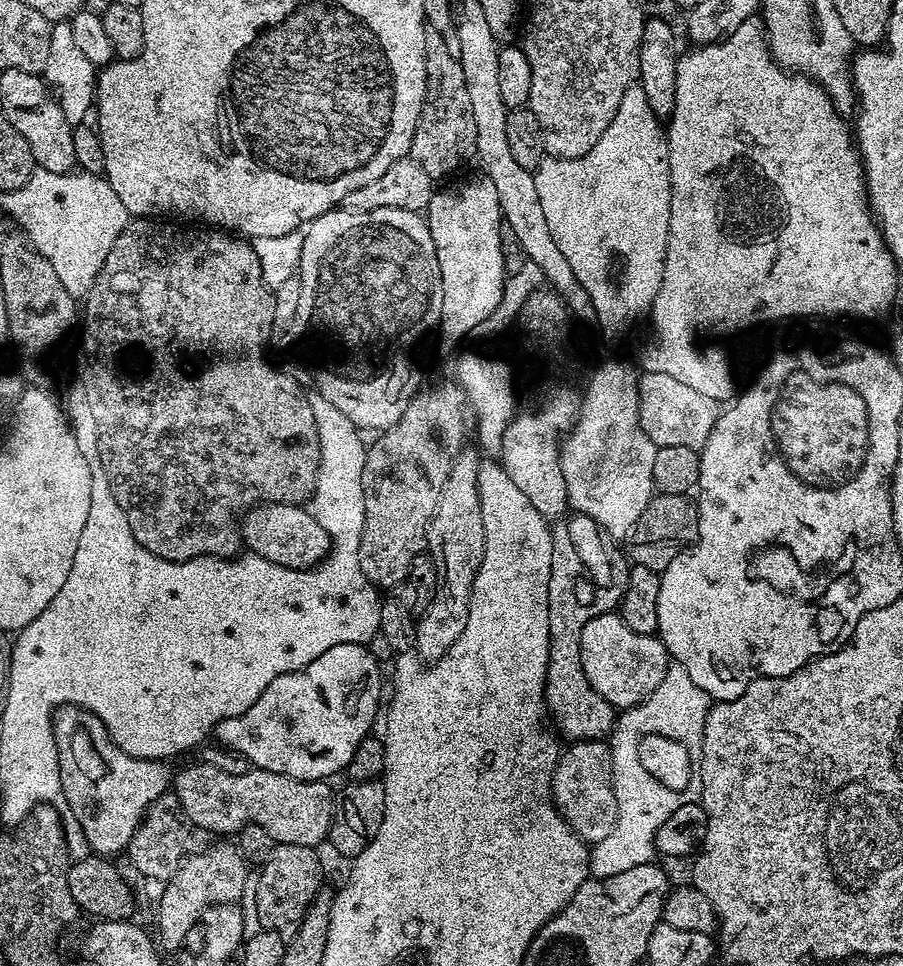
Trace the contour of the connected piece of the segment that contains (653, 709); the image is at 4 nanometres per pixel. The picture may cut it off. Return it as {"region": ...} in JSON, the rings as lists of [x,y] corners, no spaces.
{"region":[[[675,662],[669,663],[665,670],[662,682],[652,691],[644,700],[643,704],[638,704],[634,708],[621,711],[616,721],[616,727],[610,733],[610,747],[612,749],[612,785],[614,786],[614,794],[616,795],[616,821],[614,822],[614,830],[610,830],[610,834],[606,834],[606,838],[602,838],[598,843],[591,845],[590,848],[590,872],[593,877],[613,876],[614,874],[622,874],[622,870],[634,870],[634,866],[642,866],[643,864],[653,863],[657,859],[656,835],[662,826],[662,822],[666,822],[666,818],[670,818],[670,814],[674,810],[678,810],[678,806],[682,802],[684,791],[688,787],[693,787],[694,773],[698,768],[698,749],[701,740],[704,739],[704,720],[708,716],[710,707],[710,698],[698,686],[694,686],[694,682],[690,682],[690,674],[686,674],[686,670],[681,664]]]}

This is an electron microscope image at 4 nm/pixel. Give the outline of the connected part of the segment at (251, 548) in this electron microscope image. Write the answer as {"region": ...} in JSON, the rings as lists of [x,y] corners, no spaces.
{"region":[[[260,502],[239,521],[238,536],[249,553],[287,568],[311,568],[329,551],[330,537],[314,519],[311,511],[300,504]]]}

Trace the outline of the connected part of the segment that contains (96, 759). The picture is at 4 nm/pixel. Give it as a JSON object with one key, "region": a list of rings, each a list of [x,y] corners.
{"region":[[[61,704],[59,707],[55,709],[54,715],[50,720],[50,736],[54,741],[54,747],[56,750],[56,760],[58,761],[58,765],[60,764],[60,784],[64,787],[64,800],[66,803],[72,807],[72,816],[74,819],[80,823],[80,828],[84,831],[84,836],[88,839],[88,844],[93,853],[97,856],[103,856],[105,858],[116,858],[116,855],[123,853],[125,849],[128,847],[128,843],[130,842],[130,838],[133,833],[136,832],[136,827],[140,825],[141,820],[144,819],[144,811],[152,805],[153,800],[159,800],[161,797],[165,795],[164,792],[169,791],[170,788],[170,780],[168,780],[164,776],[156,776],[160,772],[160,768],[162,768],[161,761],[158,760],[137,760],[131,756],[126,755],[123,750],[118,747],[116,744],[111,742],[105,742],[103,744],[102,741],[96,740],[99,736],[103,737],[105,735],[104,725],[100,723],[99,720],[96,719],[92,713],[86,711],[84,708],[81,708],[79,704]]]}

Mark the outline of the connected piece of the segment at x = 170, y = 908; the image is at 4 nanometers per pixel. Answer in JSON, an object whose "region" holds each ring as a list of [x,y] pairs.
{"region":[[[220,842],[200,851],[186,855],[171,879],[163,885],[158,904],[158,932],[168,948],[176,948],[185,940],[188,929],[195,927],[196,917],[205,908],[237,903],[246,888],[250,870],[235,843]]]}

